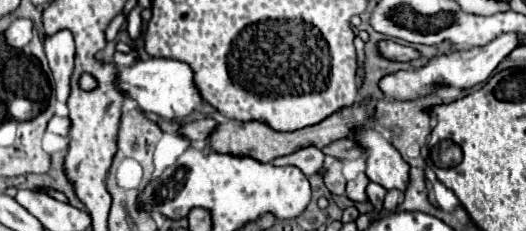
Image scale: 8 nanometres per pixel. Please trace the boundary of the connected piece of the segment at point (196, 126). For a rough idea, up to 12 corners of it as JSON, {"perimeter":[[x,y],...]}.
{"perimeter":[[214,119],[182,123],[178,135],[204,141],[214,131]]}

